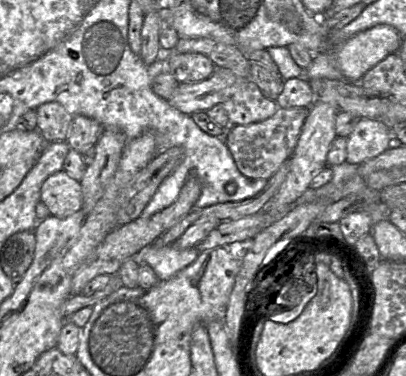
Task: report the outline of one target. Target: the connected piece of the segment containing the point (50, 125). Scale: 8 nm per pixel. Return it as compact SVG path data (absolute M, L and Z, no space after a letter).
M58 102L38 106L37 129L49 142L65 141L73 116Z

